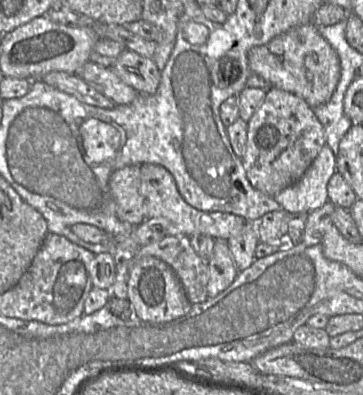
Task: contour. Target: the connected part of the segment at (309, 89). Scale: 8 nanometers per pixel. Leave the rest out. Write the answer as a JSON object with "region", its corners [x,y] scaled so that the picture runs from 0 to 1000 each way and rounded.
{"region":[[[865,58],[813,66],[741,106],[694,119],[683,159],[697,187],[758,220],[829,246],[854,271],[909,253],[937,200],[937,154]]]}

